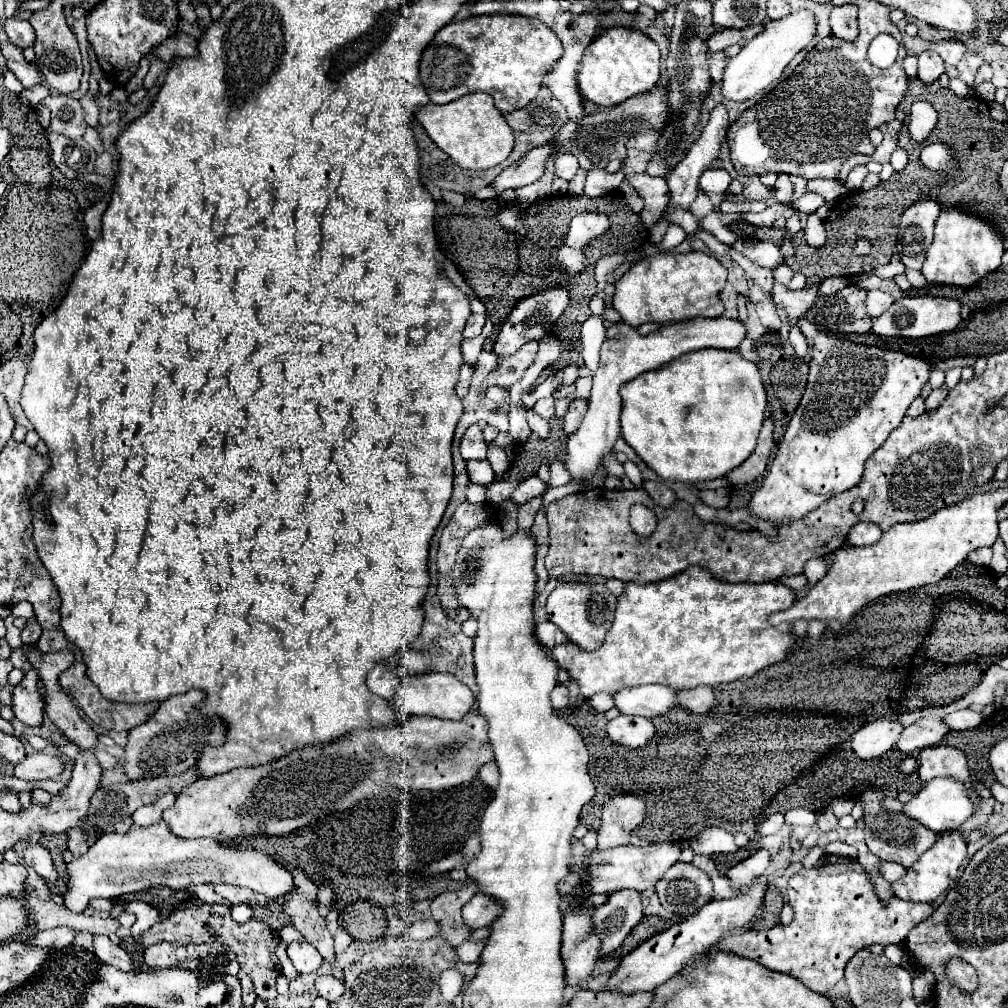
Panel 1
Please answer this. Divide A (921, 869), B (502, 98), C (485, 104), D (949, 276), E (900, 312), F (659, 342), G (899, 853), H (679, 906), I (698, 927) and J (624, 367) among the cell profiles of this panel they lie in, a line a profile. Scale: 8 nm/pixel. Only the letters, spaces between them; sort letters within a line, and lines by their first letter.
A
B
C
D
E
F J
G
H
I

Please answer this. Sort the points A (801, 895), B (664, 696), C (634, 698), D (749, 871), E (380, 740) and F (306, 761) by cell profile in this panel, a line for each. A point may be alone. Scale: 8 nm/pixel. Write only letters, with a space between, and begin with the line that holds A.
A
B C
D
E F

